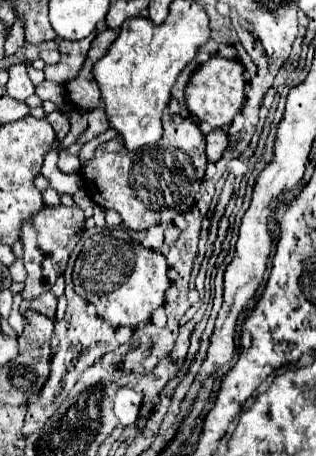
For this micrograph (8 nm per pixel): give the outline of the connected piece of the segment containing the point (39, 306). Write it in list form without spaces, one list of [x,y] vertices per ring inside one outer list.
[[[46,292],[46,294],[42,294],[40,298],[36,298],[32,302],[24,302],[24,306],[26,308],[34,308],[36,312],[40,312],[40,314],[44,314],[48,318],[54,318],[56,306],[58,306],[58,298],[52,292]]]

